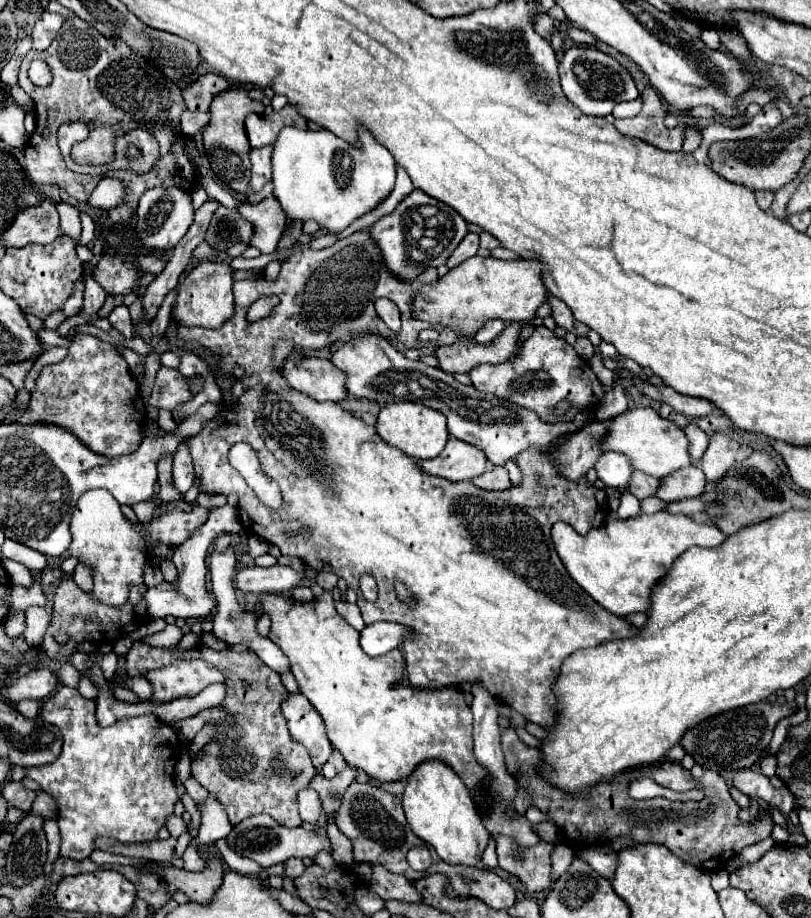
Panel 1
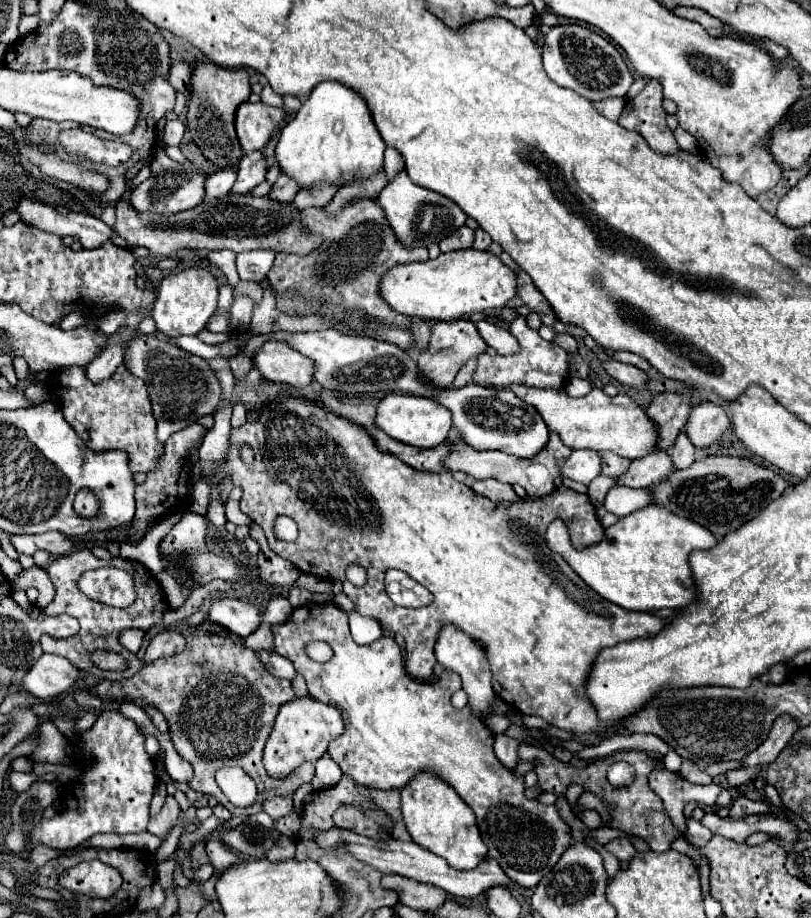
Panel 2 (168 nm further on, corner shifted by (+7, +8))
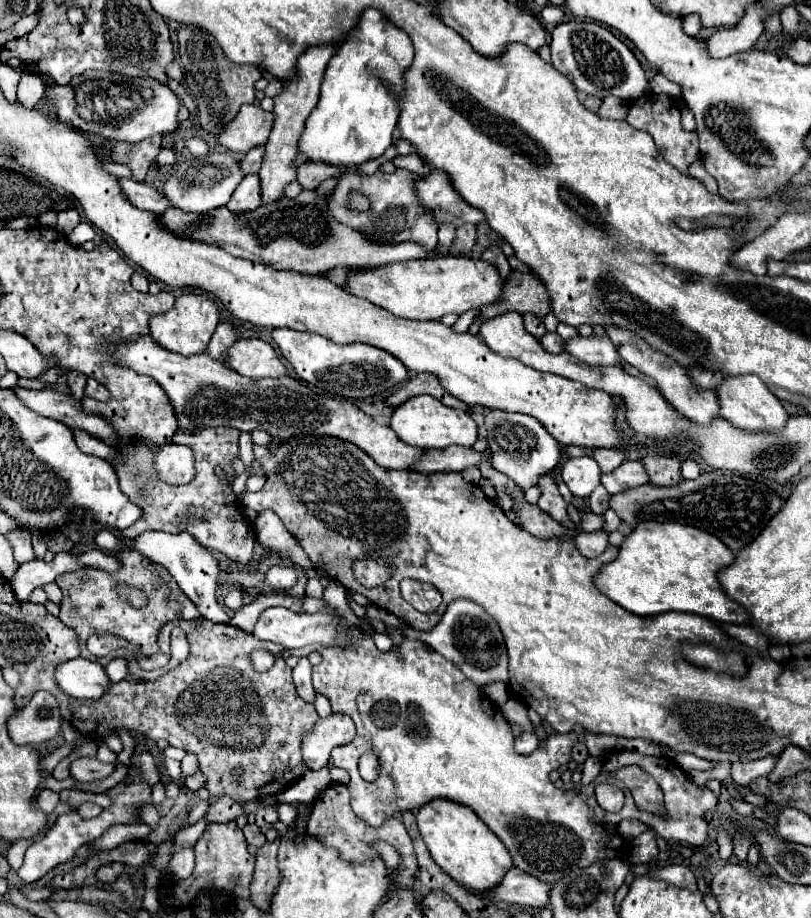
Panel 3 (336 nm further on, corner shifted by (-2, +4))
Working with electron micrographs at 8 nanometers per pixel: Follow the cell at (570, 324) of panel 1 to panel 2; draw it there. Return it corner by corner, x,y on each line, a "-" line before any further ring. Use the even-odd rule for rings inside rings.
502,253
502,255
500,255
500,261
502,261
504,265
508,265
508,267
518,275
516,293
518,293
518,297
522,299
522,303
524,303
530,311
538,313
544,325
552,327
558,319
554,319
554,311
550,311
550,305
546,303
546,299
542,297
542,293
536,289
536,285
532,283
530,275
526,275
526,273
518,267
518,263
516,263
508,253

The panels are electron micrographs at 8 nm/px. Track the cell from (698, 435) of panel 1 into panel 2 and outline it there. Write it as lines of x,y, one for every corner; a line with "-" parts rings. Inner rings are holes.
684,431
678,435
678,439
676,439
674,447
668,451
668,455
672,457
672,463
676,469
686,469
696,461
696,449

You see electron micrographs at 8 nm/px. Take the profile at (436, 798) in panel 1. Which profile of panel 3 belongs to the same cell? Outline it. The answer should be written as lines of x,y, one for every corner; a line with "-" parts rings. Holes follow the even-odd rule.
433,799
433,803
427,803
415,811
419,833
435,859
435,863
451,875
453,881
459,885
473,889
475,893
489,891
501,881
501,875
513,865
511,857
503,843
489,831
489,827
471,811
469,807
463,807
461,803
455,803
451,799

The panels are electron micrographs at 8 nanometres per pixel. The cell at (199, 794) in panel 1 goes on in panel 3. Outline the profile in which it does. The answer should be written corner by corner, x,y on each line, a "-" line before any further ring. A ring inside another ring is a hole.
187,753
187,755
183,757
183,761
181,761
181,771
183,771
183,775
185,775
185,777
195,775
195,773
199,771
199,761
195,759
195,755
193,755
193,753

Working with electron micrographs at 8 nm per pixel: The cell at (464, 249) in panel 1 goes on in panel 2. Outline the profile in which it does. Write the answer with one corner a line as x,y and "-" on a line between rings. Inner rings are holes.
462,225
458,231
452,231
450,235
446,235
446,239
440,241
440,251
448,253
448,251
456,251
456,249
468,249
474,243
474,231
466,225

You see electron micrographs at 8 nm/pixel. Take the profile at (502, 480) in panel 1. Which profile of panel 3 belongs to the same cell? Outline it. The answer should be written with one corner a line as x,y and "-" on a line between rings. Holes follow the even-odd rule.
513,487
513,511
519,517
521,527
539,539
569,535
569,531
563,525
555,523
555,519
551,519
551,515
541,511
537,505
527,503
525,495
519,487

